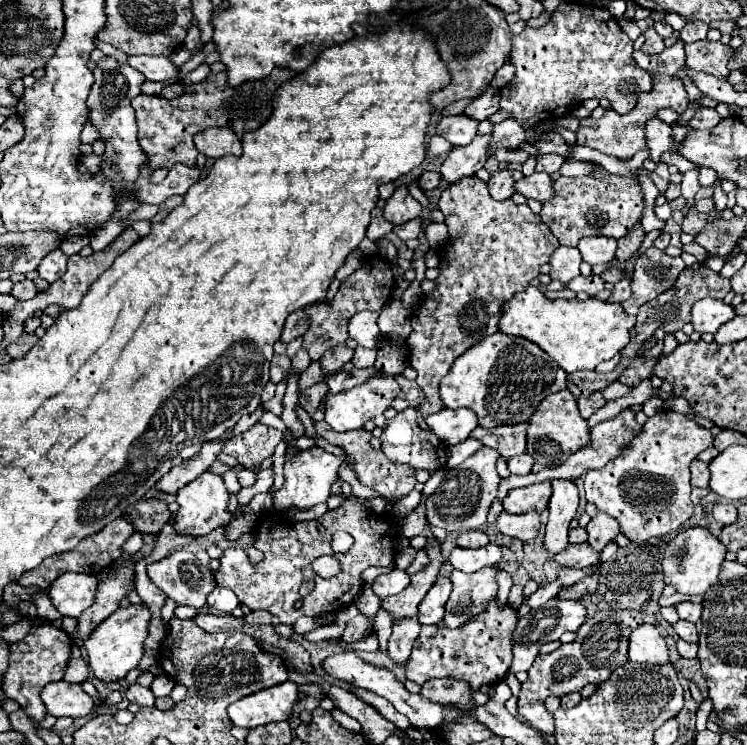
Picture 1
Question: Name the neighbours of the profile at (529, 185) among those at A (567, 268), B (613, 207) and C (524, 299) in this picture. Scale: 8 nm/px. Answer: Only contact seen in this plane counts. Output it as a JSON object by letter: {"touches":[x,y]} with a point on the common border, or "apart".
{"A":"apart","B":{"touches":[554,194]},"C":"apart"}

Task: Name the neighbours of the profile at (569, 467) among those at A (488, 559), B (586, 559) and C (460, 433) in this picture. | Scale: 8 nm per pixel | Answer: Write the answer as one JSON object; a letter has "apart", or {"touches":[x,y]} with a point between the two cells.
{"A":"apart","B":"apart","C":"apart"}

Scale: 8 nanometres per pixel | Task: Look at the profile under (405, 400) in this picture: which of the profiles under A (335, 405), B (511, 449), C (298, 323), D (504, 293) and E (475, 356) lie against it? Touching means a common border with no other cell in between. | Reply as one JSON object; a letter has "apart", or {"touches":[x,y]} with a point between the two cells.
{"A":{"touches":[398,390]},"B":"apart","C":"apart","D":{"touches":[422,392]},"E":"apart"}

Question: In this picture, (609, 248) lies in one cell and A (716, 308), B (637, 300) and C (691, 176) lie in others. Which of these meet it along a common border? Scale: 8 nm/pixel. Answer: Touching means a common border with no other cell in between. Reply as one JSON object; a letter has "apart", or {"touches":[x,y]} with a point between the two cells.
{"A":"apart","B":"apart","C":"apart"}

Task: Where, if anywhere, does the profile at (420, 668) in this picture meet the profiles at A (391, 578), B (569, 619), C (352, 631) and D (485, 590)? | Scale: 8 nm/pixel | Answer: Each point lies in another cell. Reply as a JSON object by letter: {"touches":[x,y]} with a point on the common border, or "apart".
{"A":"apart","B":{"touches":[511,644]},"C":"apart","D":{"touches":[472,619]}}

